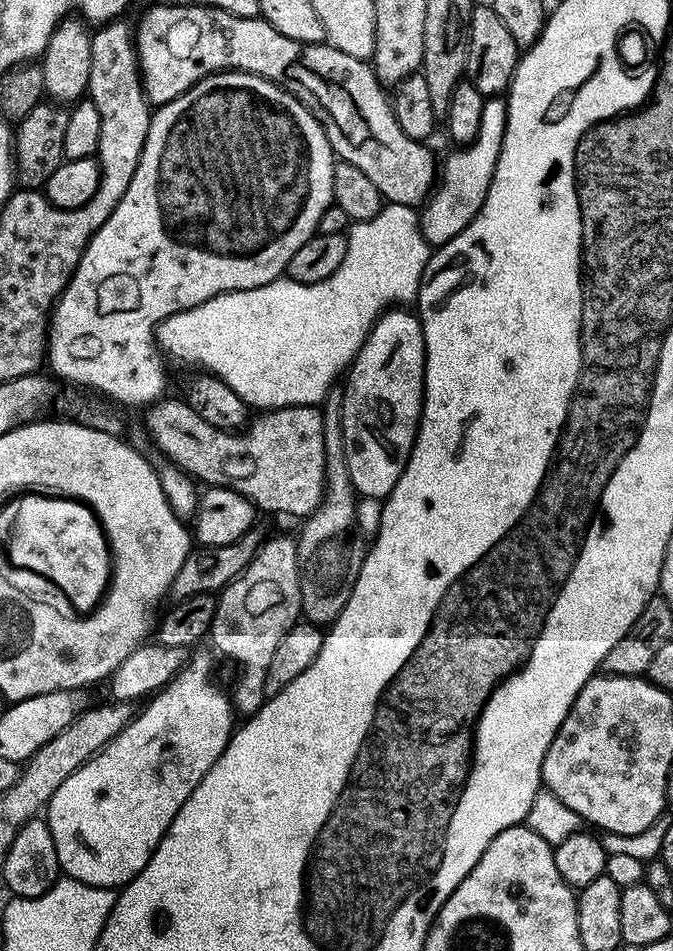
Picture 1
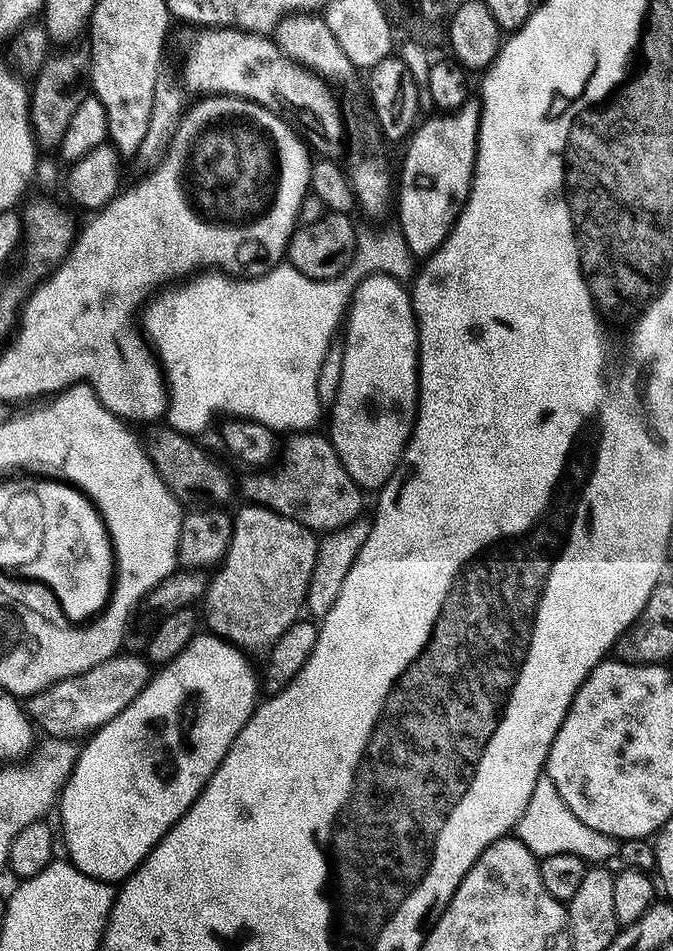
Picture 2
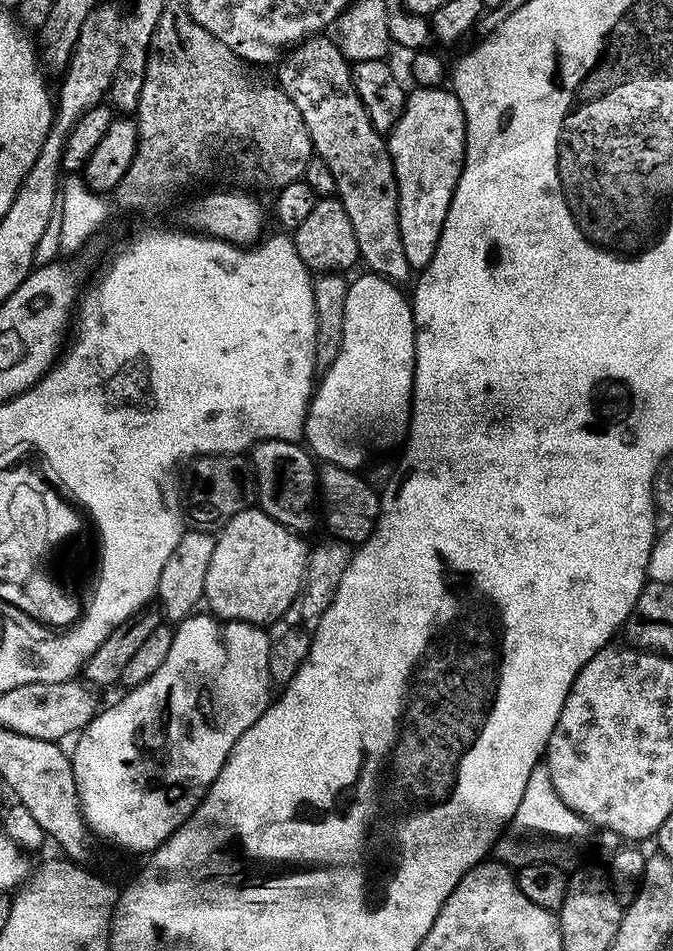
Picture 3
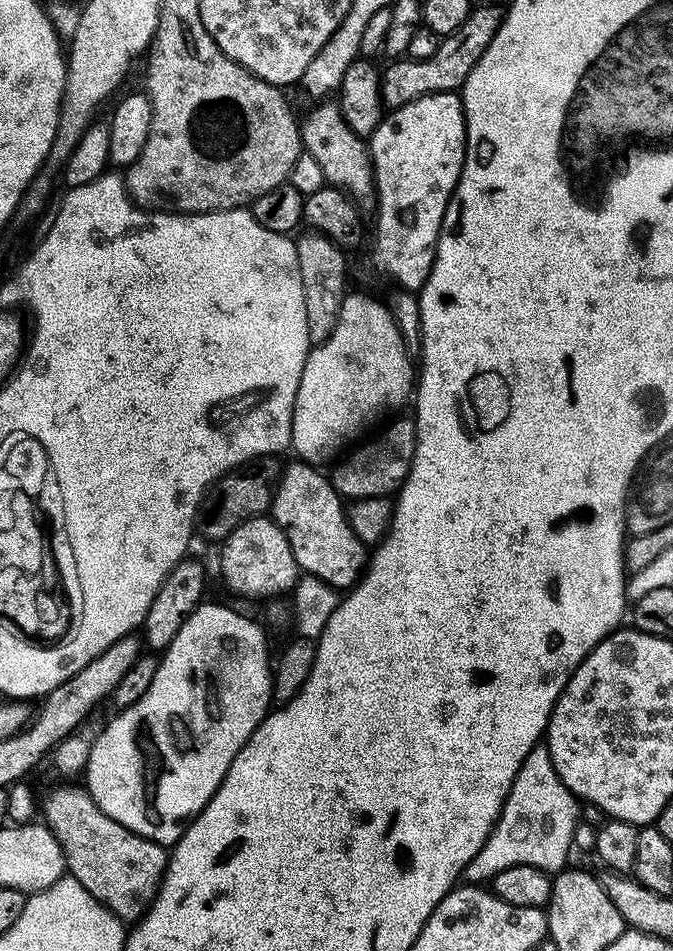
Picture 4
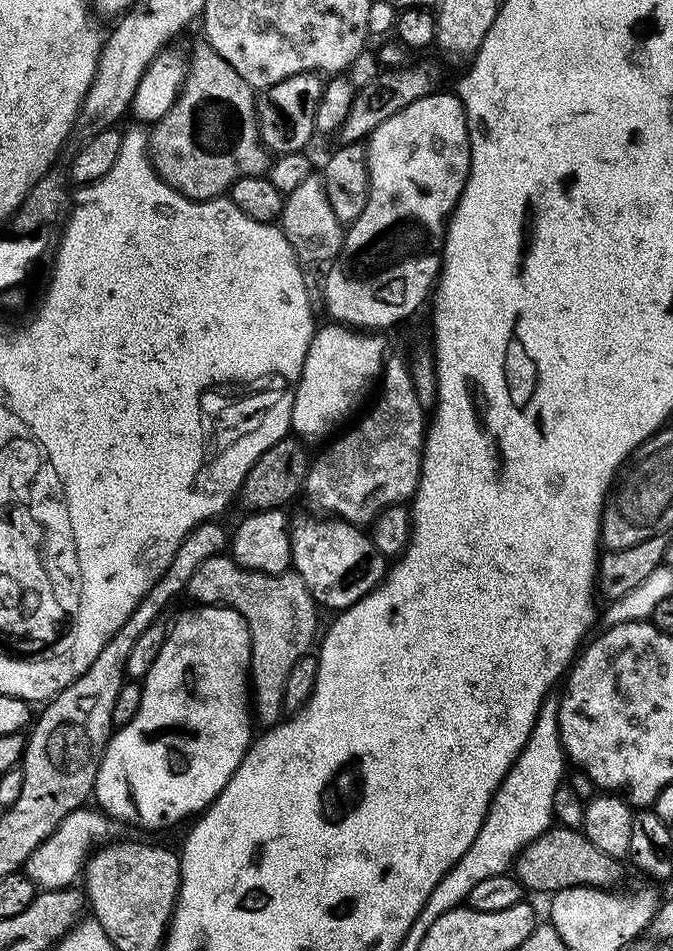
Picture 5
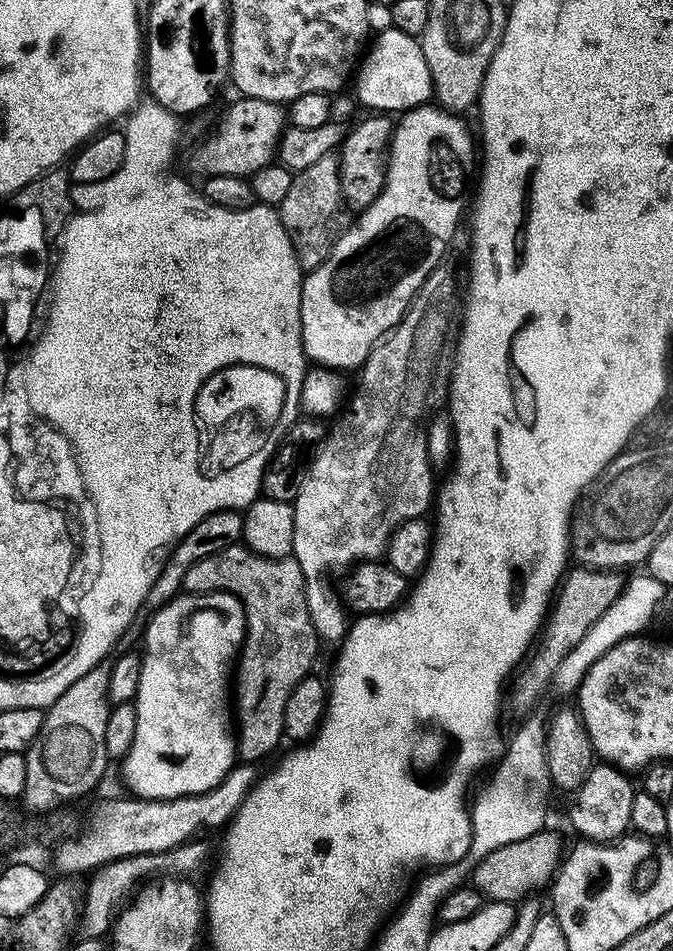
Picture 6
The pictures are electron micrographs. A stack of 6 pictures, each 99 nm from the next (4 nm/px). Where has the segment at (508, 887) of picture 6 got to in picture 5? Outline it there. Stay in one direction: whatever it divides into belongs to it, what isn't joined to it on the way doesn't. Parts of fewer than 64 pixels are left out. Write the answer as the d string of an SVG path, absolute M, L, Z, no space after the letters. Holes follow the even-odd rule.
M553 826L547 832L542 833L534 842L530 842L520 851L520 855L514 861L514 875L529 893L548 892L555 894L563 888L607 888L609 890L617 887L616 883L624 876L625 865L619 860L615 860L610 854L602 854L590 838L584 836L583 831L572 828L559 828Z

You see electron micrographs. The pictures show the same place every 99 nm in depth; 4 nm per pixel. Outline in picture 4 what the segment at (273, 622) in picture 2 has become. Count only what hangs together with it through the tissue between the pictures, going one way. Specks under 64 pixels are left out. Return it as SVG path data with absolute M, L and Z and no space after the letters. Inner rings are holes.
M267 515L255 516L244 523L240 523L228 537L223 539L222 552L220 554L220 572L227 586L236 594L248 598L276 598L278 594L289 593L296 585L300 571L294 562L293 551L282 530Z

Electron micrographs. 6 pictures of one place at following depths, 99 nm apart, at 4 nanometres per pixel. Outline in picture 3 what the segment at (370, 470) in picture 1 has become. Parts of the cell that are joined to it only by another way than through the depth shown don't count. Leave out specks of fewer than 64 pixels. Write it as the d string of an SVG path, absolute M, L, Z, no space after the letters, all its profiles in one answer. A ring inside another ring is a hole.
M365 271L363 275L348 285L342 346L338 350L338 358L334 358L329 368L323 369L315 385L303 435L308 451L317 461L353 470L360 470L371 452L388 448L391 444L399 445L407 437L408 423L412 420L412 387L416 377L416 323L411 303L405 293L403 296L400 293L403 291L386 278L370 271Z

